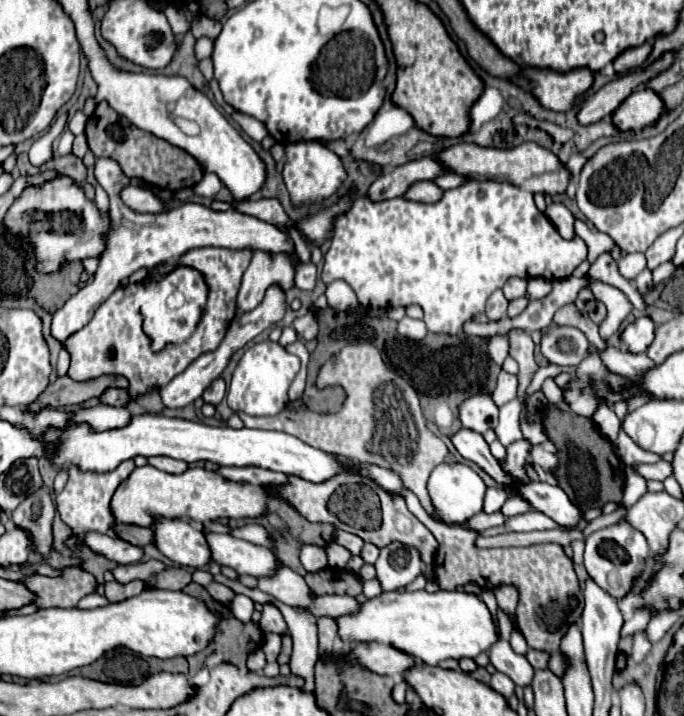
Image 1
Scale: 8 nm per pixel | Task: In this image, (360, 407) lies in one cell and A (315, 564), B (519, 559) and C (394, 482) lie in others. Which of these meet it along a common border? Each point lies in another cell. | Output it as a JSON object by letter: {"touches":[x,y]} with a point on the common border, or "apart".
{"A":"apart","B":{"touches":[420,501]},"C":{"touches":[388,469]}}

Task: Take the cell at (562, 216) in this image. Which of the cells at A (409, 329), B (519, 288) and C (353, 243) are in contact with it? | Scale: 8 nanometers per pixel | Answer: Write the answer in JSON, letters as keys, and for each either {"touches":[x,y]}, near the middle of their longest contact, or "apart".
{"A":"apart","B":"apart","C":{"touches":[556,228]}}

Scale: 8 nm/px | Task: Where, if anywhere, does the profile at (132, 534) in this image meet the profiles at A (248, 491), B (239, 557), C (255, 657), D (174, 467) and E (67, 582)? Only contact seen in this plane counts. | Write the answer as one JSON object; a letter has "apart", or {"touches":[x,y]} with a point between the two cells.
{"A":{"touches":[133,524]},"B":"apart","C":"apart","D":"apart","E":"apart"}

